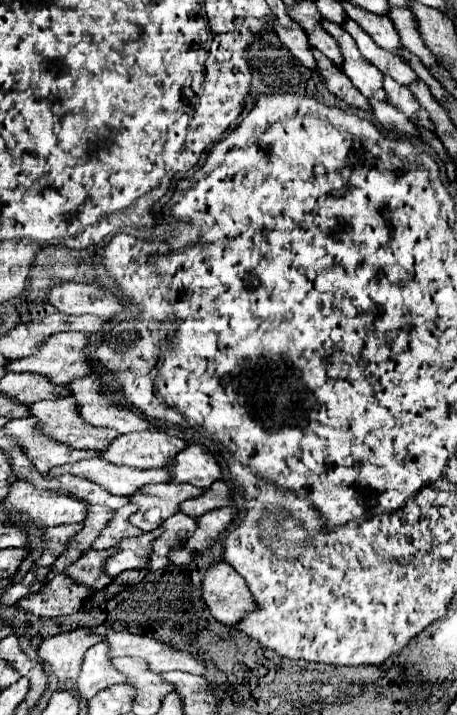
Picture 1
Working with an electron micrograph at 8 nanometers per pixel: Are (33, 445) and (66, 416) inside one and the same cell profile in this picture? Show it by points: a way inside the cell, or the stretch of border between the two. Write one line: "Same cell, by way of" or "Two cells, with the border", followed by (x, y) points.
Two cells, with the border (31, 415), (39, 419), (39, 429), (45, 435), (50, 436), (51, 439), (64, 442), (64, 444), (70, 445), (72, 448), (101, 451)

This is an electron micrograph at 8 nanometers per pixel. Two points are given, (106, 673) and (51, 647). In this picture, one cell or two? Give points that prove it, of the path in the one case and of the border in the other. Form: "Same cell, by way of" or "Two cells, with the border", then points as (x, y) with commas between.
Two cells, with the border (73, 685), (77, 680), (77, 677), (80, 675), (81, 665), (83, 664), (85, 653), (92, 646), (95, 646), (96, 644), (105, 641)

